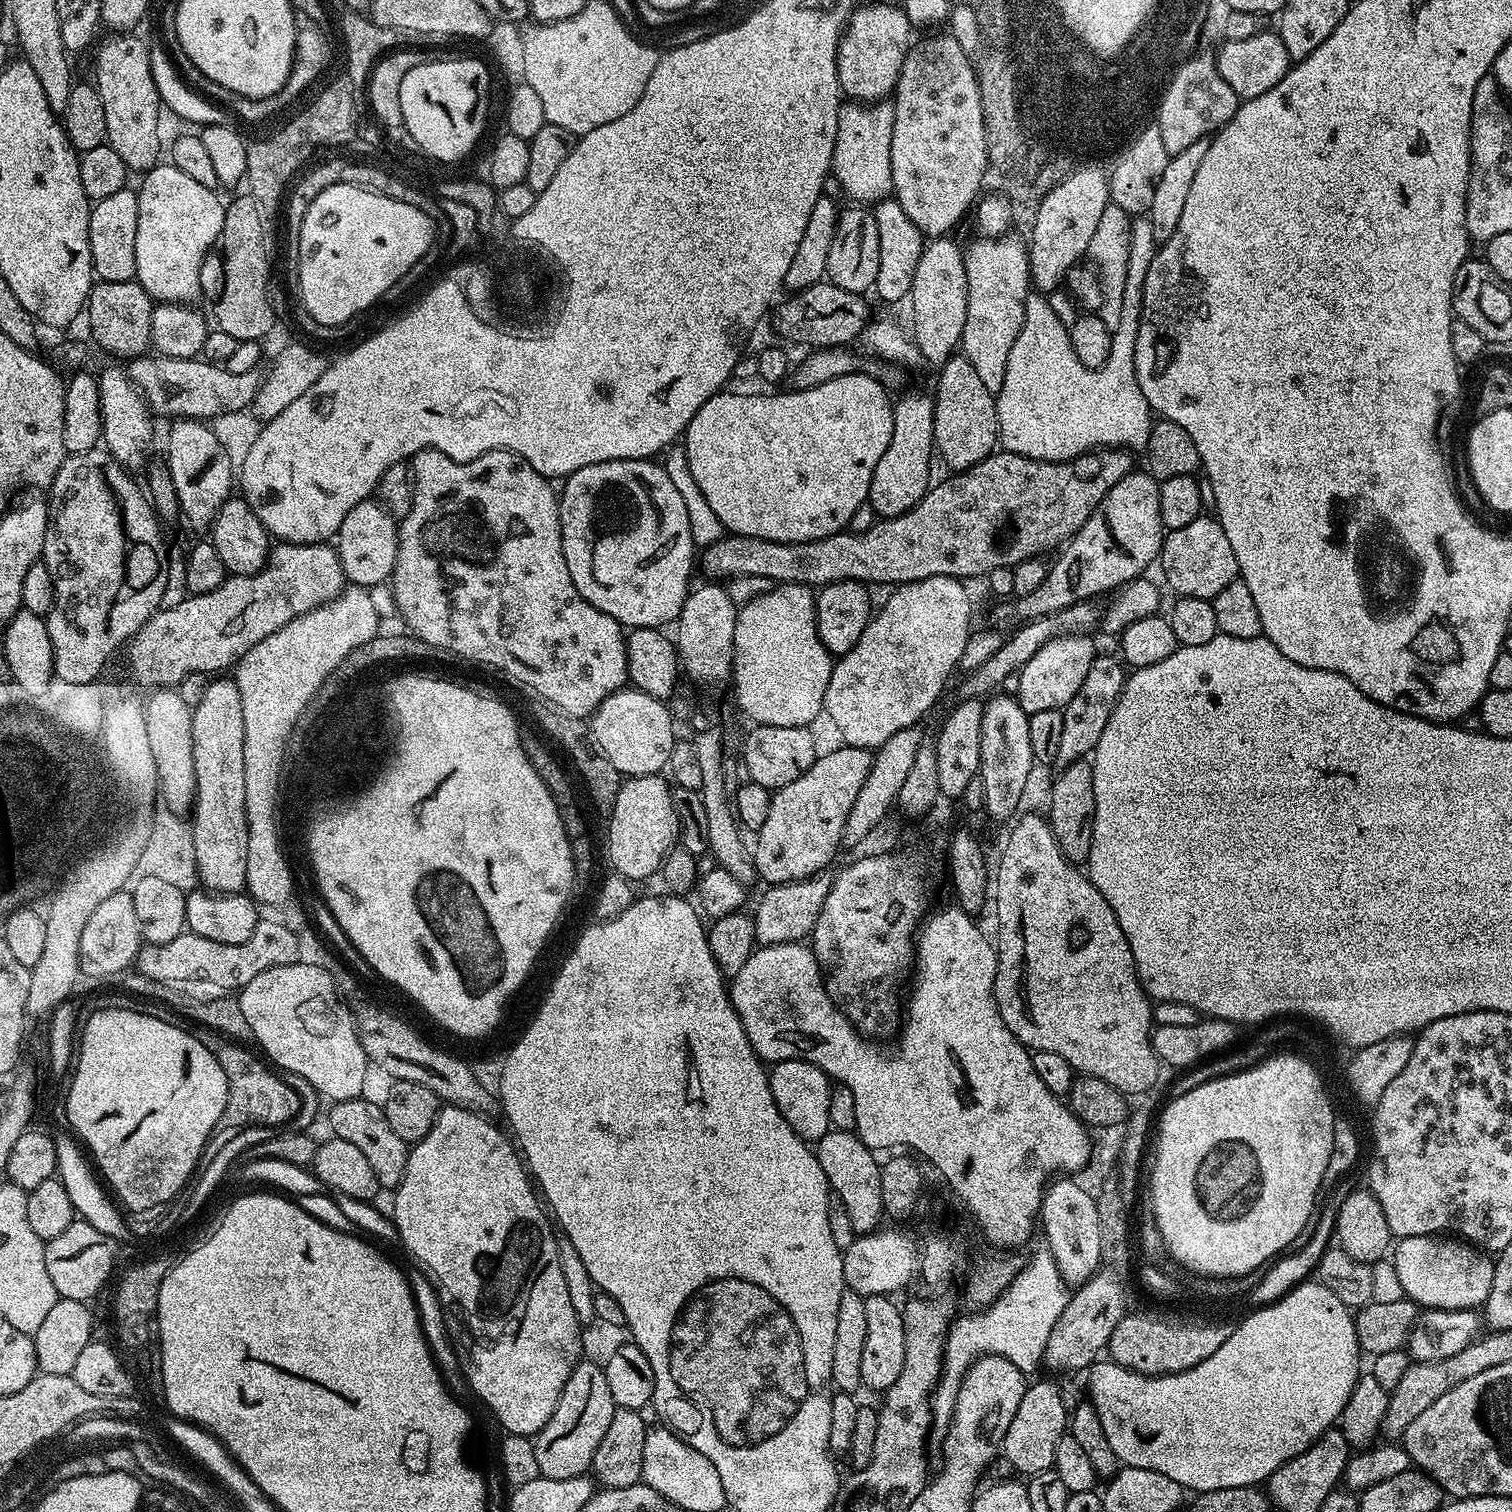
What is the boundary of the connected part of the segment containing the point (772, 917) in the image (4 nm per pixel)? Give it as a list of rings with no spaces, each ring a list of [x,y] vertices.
[[[825,870],[805,880],[795,880],[785,884],[773,884],[765,887],[764,897],[756,904],[756,912],[752,916],[755,939],[761,945],[795,944],[811,937],[814,922],[818,922],[818,914],[822,912],[822,902],[826,902],[826,894],[830,894],[833,873]]]

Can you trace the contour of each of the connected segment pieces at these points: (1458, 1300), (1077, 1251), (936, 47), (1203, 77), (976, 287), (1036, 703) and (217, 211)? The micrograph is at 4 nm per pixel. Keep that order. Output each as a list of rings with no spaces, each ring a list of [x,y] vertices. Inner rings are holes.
[[[1405,1236],[1395,1245],[1394,1263],[1404,1278],[1404,1294],[1421,1309],[1479,1309],[1490,1294],[1496,1269],[1493,1257],[1460,1238]]]
[[[1060,1176],[1045,1187],[1038,1218],[1041,1227],[1044,1226],[1046,1250],[1054,1258],[1065,1284],[1077,1288],[1099,1269],[1101,1256],[1096,1197],[1074,1180]]]
[[[951,34],[943,35],[917,39],[909,47],[892,104],[892,192],[906,210],[906,218],[928,238],[947,237],[967,212],[969,215],[981,195],[984,171],[990,168],[973,57]]]
[[[1197,60],[1183,68],[1176,82],[1172,84],[1172,92],[1166,98],[1159,98],[1160,117],[1158,123],[1162,134],[1162,143],[1166,145],[1168,153],[1181,152],[1186,146],[1194,146],[1194,142],[1205,139],[1228,123],[1228,119],[1235,114],[1242,101],[1230,90],[1226,78],[1218,74],[1218,66],[1209,64],[1209,60]]]
[[[1005,234],[1000,237],[978,238],[970,248],[965,249],[965,270],[967,278],[967,316],[960,343],[961,353],[977,371],[978,378],[991,392],[1001,390],[1006,374],[1006,360],[1009,357],[1014,338],[1021,329],[1025,317],[1025,302],[1030,294],[1031,276],[1028,272],[1028,251],[1025,241]]]
[[[1065,632],[1063,636],[1050,638],[1050,642],[1043,644],[1038,654],[1034,654],[1034,658],[1024,664],[1014,680],[1014,695],[1024,712],[1033,716],[1038,714],[1038,710],[1062,710],[1066,702],[1074,698],[1074,693],[1082,686],[1090,670],[1090,662],[1094,662],[1098,654],[1098,648],[1090,637],[1079,632]]]
[[[170,162],[157,163],[156,167],[149,168],[143,173],[140,188],[138,187],[138,238],[134,238],[134,258],[136,259],[136,274],[135,281],[140,284],[153,301],[163,302],[166,304],[172,303],[187,303],[192,302],[196,295],[200,292],[200,271],[204,268],[204,259],[208,256],[208,251],[212,247],[217,247],[220,239],[220,231],[222,230],[222,222],[224,221],[224,204],[215,195],[213,189],[202,186],[198,182],[194,182],[194,178],[189,178],[187,174],[182,174],[182,170],[178,170]]]

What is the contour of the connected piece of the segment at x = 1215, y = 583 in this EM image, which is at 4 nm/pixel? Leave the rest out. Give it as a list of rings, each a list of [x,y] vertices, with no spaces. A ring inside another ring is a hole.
[[[1201,514],[1194,518],[1194,522],[1173,528],[1165,535],[1158,568],[1164,571],[1165,582],[1176,591],[1177,597],[1189,596],[1212,601],[1238,578],[1238,562],[1230,541],[1226,539],[1226,530],[1222,530],[1219,520],[1208,514]]]

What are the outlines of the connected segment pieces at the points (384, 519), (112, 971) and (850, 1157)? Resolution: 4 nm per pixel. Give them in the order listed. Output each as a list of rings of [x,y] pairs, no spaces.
[[[369,498],[354,506],[334,537],[334,547],[342,562],[345,581],[367,590],[375,584],[385,583],[391,577],[398,558],[399,537],[397,517],[390,515],[383,504]]]
[[[128,890],[115,892],[110,894],[110,898],[98,902],[98,907],[94,910],[94,914],[90,914],[90,919],[82,930],[78,946],[80,971],[92,980],[108,980],[116,975],[119,977],[135,965],[141,947],[142,941],[132,893]]]
[[[829,1130],[822,1139],[815,1141],[814,1151],[826,1174],[829,1189],[846,1206],[846,1215],[858,1234],[875,1232],[885,1219],[882,1206],[882,1178],[880,1177],[881,1161],[876,1160],[877,1153],[862,1143],[855,1131],[841,1132]]]

